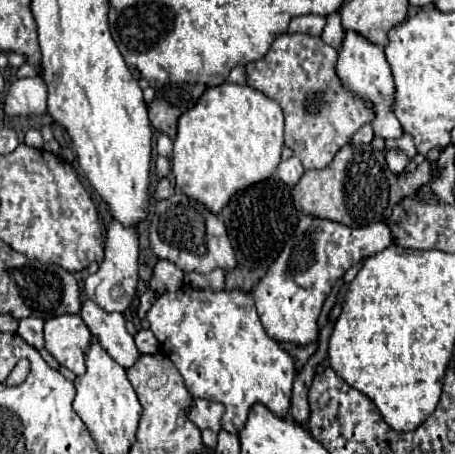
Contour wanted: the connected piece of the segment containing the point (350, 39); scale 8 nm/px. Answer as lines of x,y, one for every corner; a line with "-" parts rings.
347,31
339,49
337,77
347,91
395,91
383,47

